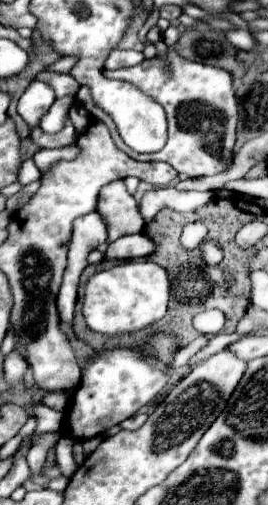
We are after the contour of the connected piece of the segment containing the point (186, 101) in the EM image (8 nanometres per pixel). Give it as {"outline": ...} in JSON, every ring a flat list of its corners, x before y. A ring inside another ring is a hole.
{"outline":[[175,49,167,51,165,61,159,57,145,59,143,63,135,67,125,67,117,71,103,71,107,79,119,79,119,81,129,81,133,83,139,91,145,91,145,95,157,99,161,107,167,113,169,121,169,141,167,147,161,149,161,153,135,153,131,151,123,139,119,139,119,133,115,129,115,123,95,107,91,99,89,87,81,87,77,91,77,101,81,101,81,107,93,117,101,119,115,141,115,145,125,151,129,157,137,161,165,161,169,163,177,173,185,173,187,177,211,177,217,175,233,163,233,153,227,151,227,139,235,139,235,127,237,127,237,99,231,87,231,75,225,69,211,67,205,63,195,63,195,61,185,61,181,59],[171,67,171,71,165,69]]}

